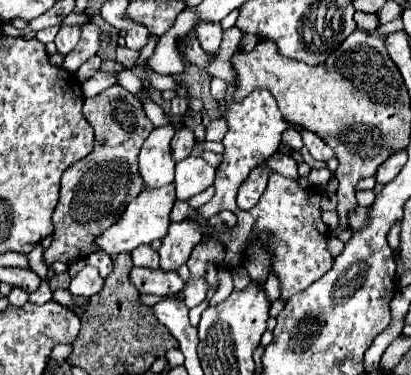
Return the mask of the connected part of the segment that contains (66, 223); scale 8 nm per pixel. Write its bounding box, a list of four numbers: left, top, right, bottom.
[43,86,153,266]

